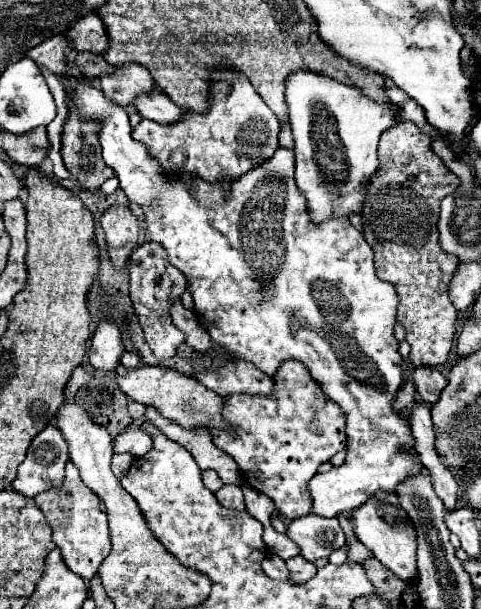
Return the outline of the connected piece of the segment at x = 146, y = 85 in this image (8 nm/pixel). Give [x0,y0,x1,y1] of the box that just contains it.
[101,64,155,110]

